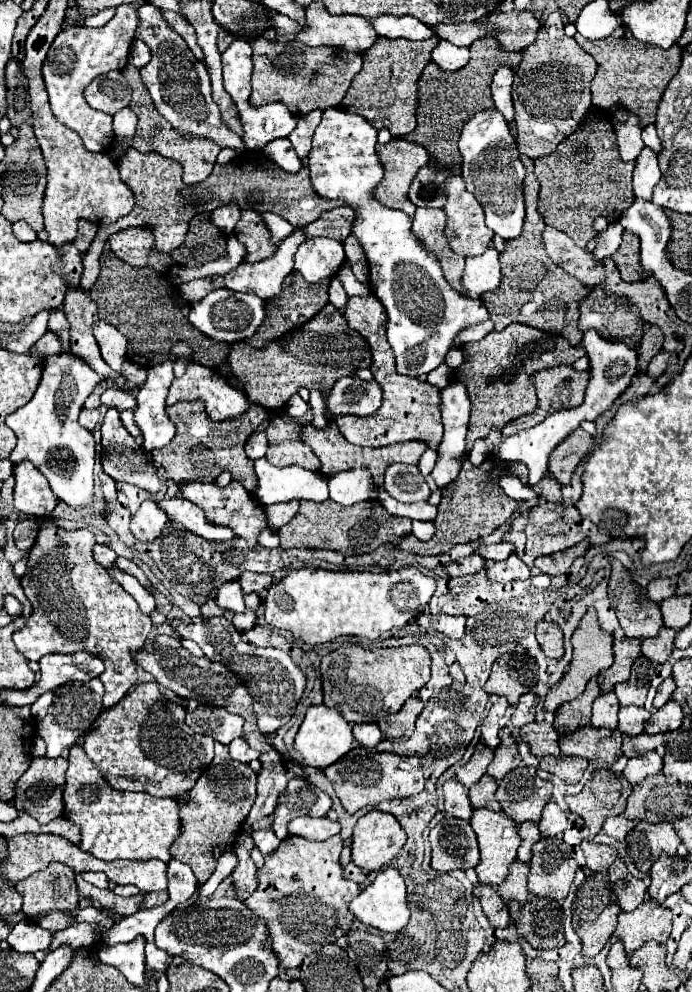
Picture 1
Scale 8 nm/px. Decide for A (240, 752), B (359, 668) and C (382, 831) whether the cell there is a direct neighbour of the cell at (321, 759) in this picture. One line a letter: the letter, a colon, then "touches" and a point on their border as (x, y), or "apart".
A: apart
B: touches (339, 712)
C: apart

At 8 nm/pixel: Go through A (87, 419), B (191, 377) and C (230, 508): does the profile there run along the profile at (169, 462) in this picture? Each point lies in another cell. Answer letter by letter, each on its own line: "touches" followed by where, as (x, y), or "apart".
A: apart
B: touches (207, 413)
C: touches (196, 481)

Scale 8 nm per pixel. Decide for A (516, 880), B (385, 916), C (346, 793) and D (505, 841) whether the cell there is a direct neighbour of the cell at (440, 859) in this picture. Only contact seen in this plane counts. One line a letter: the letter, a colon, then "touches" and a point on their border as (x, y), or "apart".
A: apart
B: apart
C: apart
D: touches (477, 843)

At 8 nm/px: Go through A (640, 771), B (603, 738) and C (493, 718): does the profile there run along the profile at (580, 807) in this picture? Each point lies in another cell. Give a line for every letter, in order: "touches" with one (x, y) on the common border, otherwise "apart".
A: touches (627, 780)
B: touches (604, 769)
C: apart

